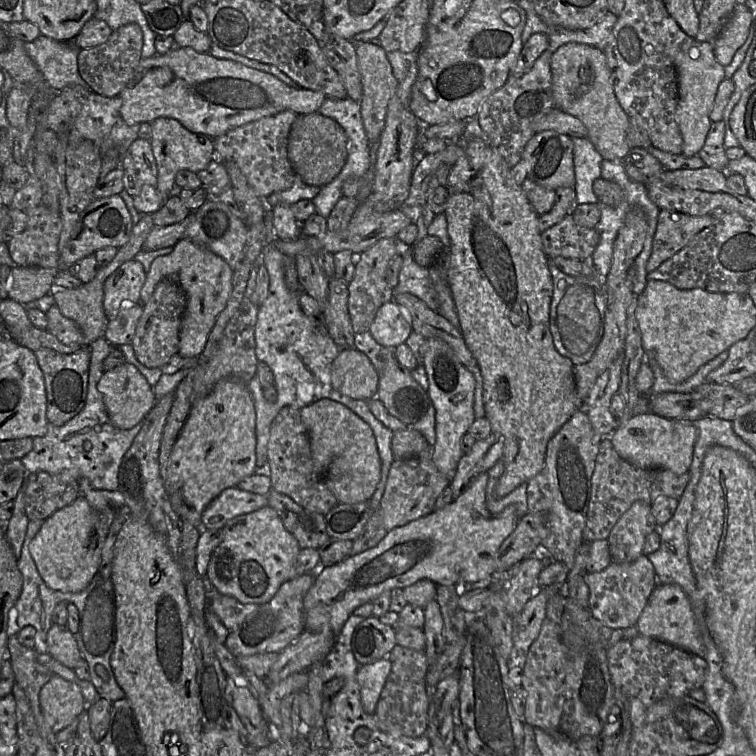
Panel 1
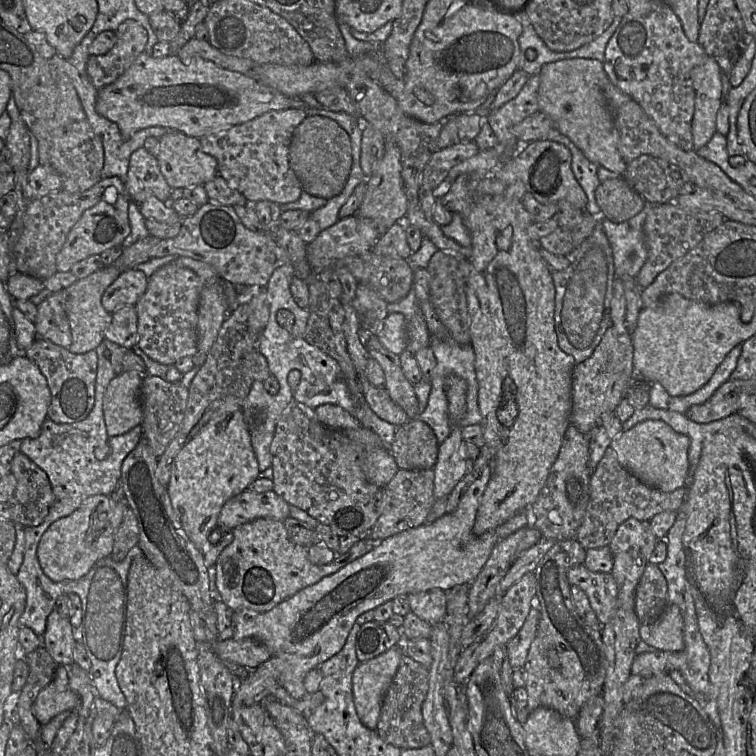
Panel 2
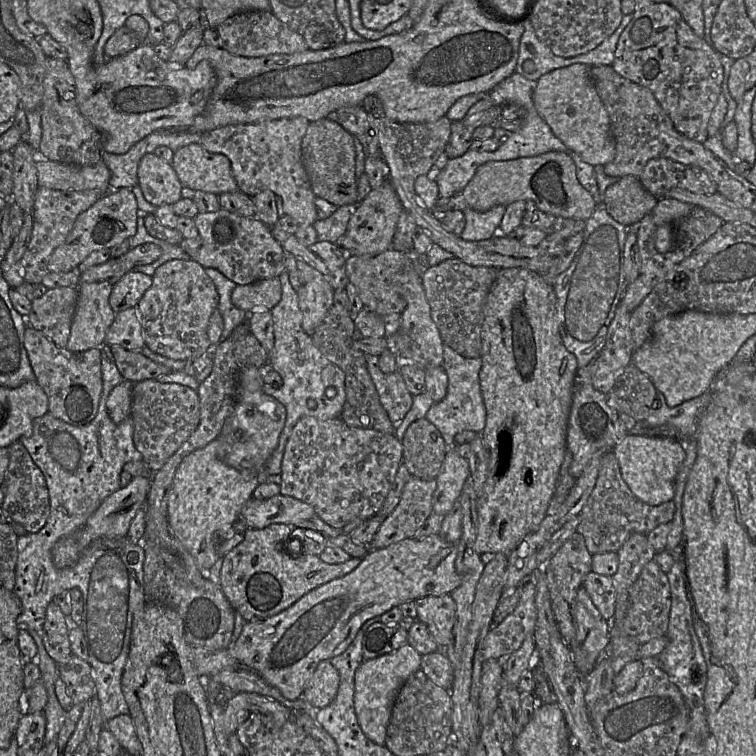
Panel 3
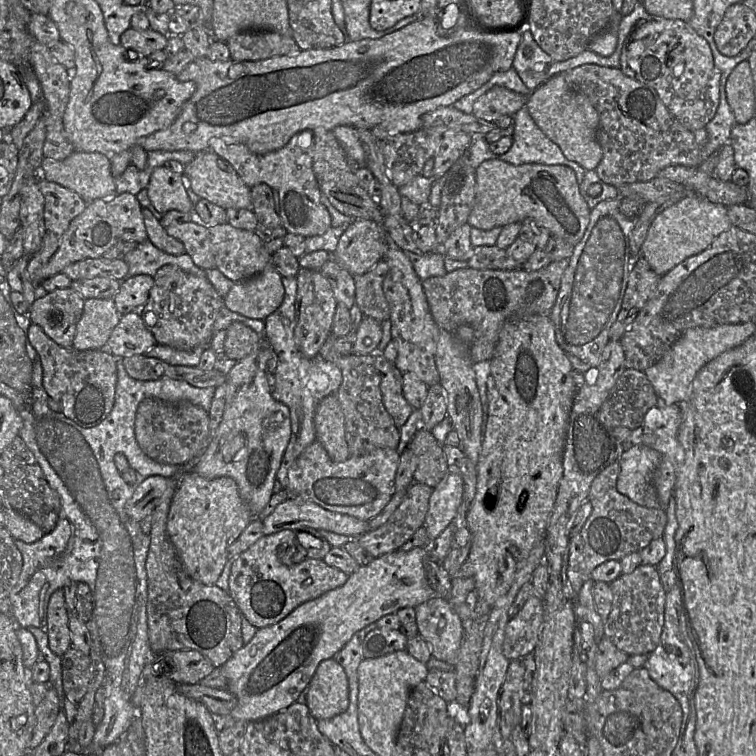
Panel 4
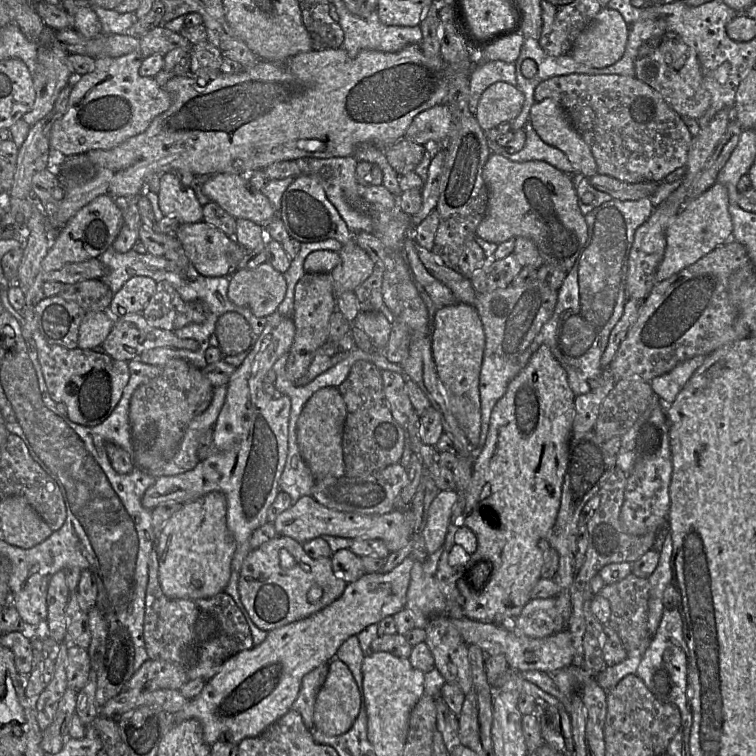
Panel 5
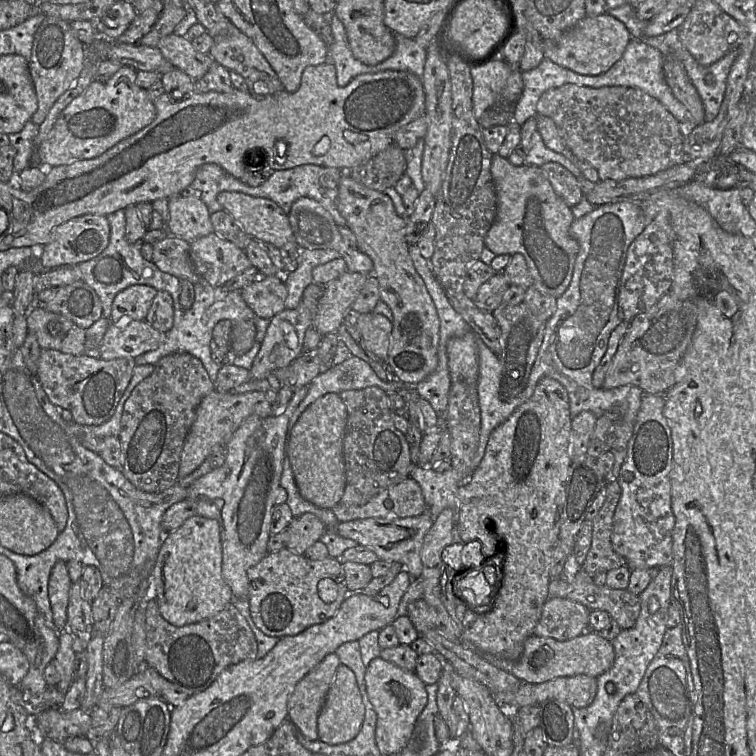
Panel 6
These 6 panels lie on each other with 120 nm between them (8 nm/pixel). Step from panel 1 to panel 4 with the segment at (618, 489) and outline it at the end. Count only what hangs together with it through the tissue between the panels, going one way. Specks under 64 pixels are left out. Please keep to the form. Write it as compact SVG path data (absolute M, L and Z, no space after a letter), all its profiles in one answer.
M613 462L593 480L590 487L588 501L593 509L580 532L584 539L585 563L589 575L604 562L620 561L631 553L640 552L654 539L664 536L667 512L660 508L641 506L620 493L617 488L619 474L620 463Z

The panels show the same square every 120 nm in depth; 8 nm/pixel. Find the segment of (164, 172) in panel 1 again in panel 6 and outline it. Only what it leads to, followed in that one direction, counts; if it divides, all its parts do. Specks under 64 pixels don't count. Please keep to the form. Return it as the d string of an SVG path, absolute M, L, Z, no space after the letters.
M229 191L220 192L217 201L251 238L264 244L272 244L282 251L297 251L294 250L297 246L288 214L274 201Z

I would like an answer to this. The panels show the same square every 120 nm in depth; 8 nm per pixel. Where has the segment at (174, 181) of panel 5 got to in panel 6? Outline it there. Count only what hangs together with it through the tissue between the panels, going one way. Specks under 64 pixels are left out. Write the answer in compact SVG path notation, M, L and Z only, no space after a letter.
M176 195L168 199L168 208L170 216L166 227L170 235L190 244L214 232L210 212L201 198Z

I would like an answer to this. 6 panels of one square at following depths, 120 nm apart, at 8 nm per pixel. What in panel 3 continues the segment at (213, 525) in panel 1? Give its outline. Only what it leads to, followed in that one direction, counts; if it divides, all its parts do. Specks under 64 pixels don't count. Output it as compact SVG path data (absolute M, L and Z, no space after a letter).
M282 494L268 499L249 499L241 509L239 519L252 529L272 524L296 525L315 516L314 508L293 497Z

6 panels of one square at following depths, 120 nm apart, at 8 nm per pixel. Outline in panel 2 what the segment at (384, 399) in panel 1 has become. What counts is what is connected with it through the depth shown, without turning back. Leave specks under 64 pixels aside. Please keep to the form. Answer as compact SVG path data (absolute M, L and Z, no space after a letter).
M375 334L370 335L365 347L371 358L382 367L385 374L384 388L394 403L400 406L409 419L416 419L419 415L418 400L414 386L405 377L400 357L387 350Z

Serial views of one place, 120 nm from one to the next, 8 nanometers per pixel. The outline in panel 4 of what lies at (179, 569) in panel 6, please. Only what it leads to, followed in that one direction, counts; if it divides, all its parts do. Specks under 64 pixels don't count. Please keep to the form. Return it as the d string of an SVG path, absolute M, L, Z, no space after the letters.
M193 470L184 471L170 503L166 529L185 573L206 585L214 585L228 559L228 546L253 519L230 477L208 479Z

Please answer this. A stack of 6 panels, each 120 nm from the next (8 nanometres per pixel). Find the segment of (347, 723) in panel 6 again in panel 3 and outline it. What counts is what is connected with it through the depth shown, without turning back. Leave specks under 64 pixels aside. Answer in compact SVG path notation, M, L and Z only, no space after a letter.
M330 661L319 662L303 693L308 708L316 711L328 706L337 694L339 683L339 673Z

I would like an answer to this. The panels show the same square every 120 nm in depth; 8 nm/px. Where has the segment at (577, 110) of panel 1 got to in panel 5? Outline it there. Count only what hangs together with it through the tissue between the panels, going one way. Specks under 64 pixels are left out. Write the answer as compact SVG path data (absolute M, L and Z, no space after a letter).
M551 98L535 102L530 111L530 122L538 136L545 143L561 150L583 176L591 178L597 175L597 164L590 147L575 130L558 102Z

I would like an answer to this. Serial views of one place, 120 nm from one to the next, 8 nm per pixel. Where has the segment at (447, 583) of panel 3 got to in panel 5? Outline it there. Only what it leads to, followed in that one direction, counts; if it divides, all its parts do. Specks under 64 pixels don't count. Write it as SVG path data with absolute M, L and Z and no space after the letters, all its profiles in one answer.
M407 557L390 572L365 573L359 580L348 583L343 594L327 607L269 631L261 644L226 660L196 697L171 714L173 722L198 720L203 740L209 746L217 741L238 745L244 738L258 736L292 709L303 677L336 658L336 652L344 641L406 608L413 565L414 559Z

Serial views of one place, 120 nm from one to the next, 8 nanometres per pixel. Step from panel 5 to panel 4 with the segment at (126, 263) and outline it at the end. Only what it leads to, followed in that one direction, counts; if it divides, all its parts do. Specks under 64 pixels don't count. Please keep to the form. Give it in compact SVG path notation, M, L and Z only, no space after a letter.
M150 240L138 243L137 247L122 256L128 265L126 278L136 275L149 275L154 277L162 266L169 265L168 262L175 261L174 257L189 257L187 253L171 255L158 249Z

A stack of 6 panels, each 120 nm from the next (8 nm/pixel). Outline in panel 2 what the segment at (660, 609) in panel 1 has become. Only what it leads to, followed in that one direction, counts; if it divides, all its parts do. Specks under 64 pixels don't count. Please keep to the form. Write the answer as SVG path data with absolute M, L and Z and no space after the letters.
M667 606L653 624L640 625L641 641L659 651L681 652L685 649L684 619L678 606Z

